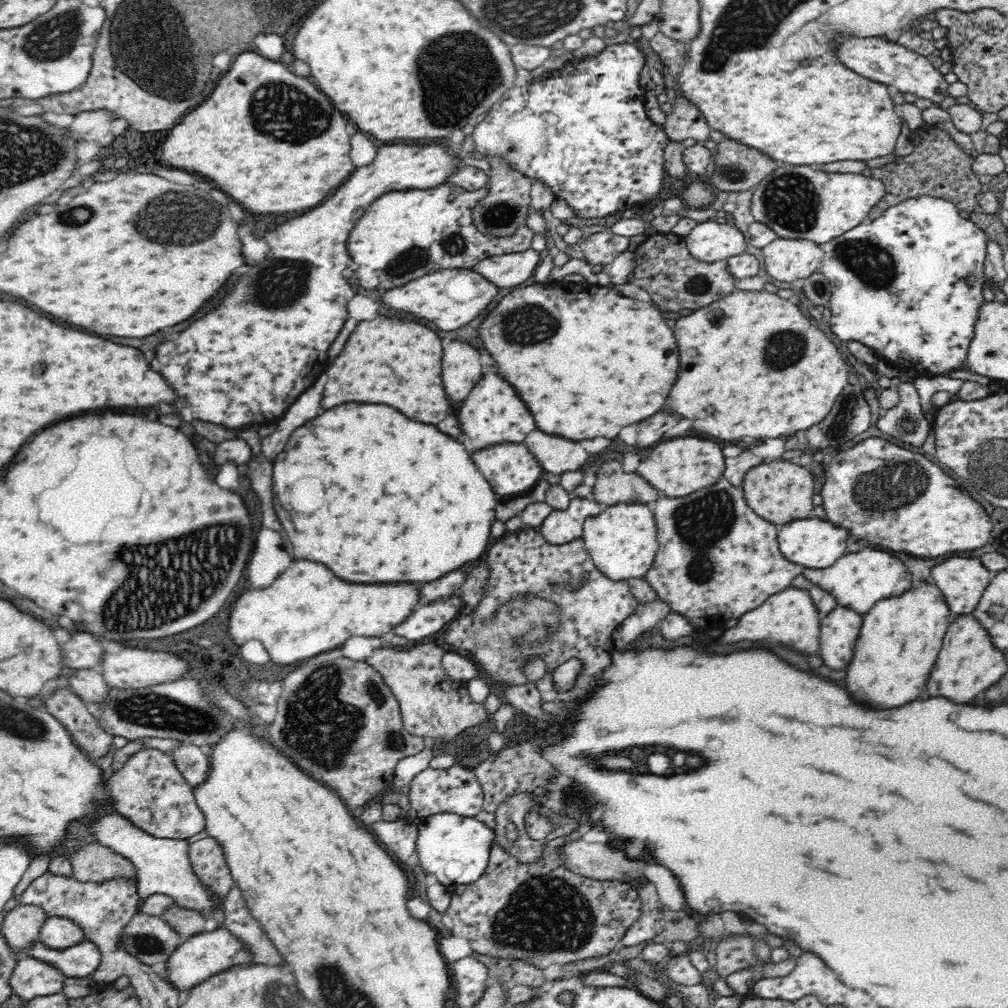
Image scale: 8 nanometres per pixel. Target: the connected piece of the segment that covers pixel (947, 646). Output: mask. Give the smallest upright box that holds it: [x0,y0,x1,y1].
[928,613,1007,702]

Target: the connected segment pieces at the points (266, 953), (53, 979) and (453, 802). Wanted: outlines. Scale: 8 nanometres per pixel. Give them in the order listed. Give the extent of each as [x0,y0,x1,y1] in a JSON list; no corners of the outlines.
[[223,886,283,965],[9,956,65,1000],[409,762,484,818]]

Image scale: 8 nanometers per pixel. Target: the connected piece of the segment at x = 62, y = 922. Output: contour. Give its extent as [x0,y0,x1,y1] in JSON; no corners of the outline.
[40,915,85,948]

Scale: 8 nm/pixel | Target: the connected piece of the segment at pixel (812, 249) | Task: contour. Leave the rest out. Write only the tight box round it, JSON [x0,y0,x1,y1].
[762,238,824,282]

